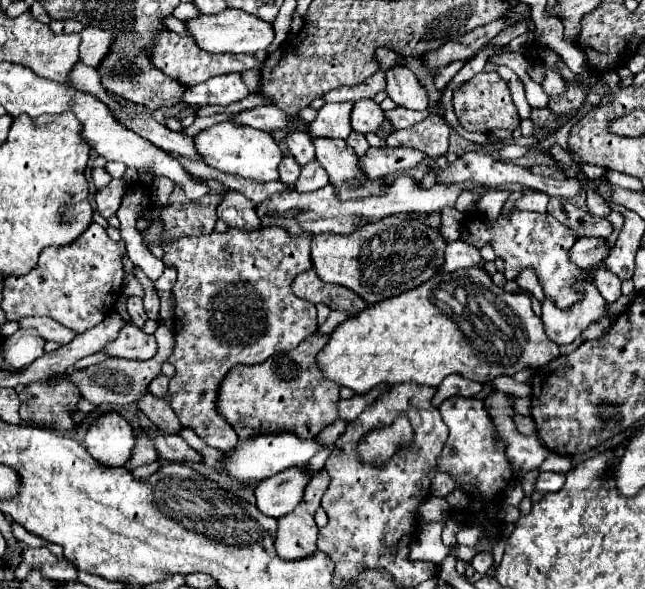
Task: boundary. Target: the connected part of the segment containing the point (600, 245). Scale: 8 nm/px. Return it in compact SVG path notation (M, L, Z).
M578 239L576 245L570 251L572 261L578 267L594 267L594 263L600 263L606 259L606 255L610 255L612 247L606 245L606 239Z

